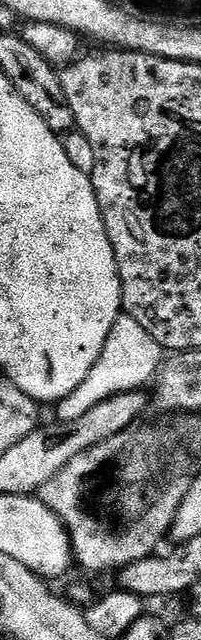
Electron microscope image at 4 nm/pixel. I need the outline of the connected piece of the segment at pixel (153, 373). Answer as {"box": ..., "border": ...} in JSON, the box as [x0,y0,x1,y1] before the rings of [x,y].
{"box":[58,315,165,420],"border":[[[121,315],[113,323],[113,331],[109,331],[109,339],[105,339],[105,347],[97,363],[93,363],[93,371],[85,375],[85,383],[81,383],[81,387],[77,387],[73,395],[58,402],[58,420],[81,419],[81,415],[86,415],[89,407],[97,407],[97,403],[105,403],[105,399],[113,395],[134,393],[147,387],[143,385],[150,386],[163,368],[164,360],[165,351],[157,343],[157,339],[153,339],[153,335],[149,335],[149,331],[145,331],[145,327],[137,323],[137,319]]]}

